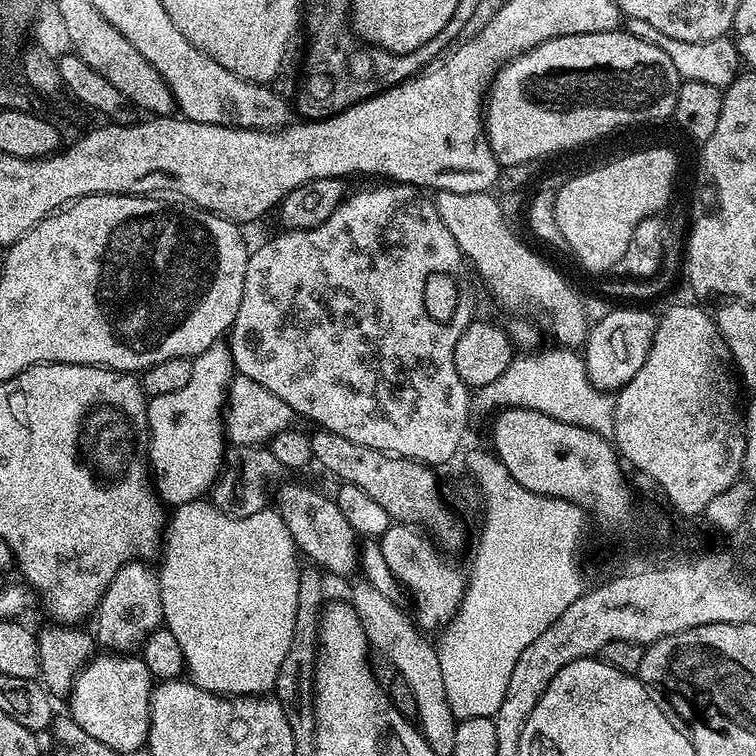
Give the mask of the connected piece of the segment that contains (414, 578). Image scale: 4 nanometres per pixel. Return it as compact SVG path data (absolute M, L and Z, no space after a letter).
M393 523L386 534L379 537L382 558L386 558L386 566L392 571L396 583L417 592L424 600L432 600L443 592L448 592L449 609L456 609L464 597L466 572L456 564L444 560L445 553L421 529L410 524Z

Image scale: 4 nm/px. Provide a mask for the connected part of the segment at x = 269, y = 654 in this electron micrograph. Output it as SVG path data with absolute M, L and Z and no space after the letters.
M203 499L181 504L173 512L162 540L164 561L158 564L158 575L164 624L174 634L188 678L213 695L271 693L294 633L302 567L286 522L275 510L250 514L250 518L232 518Z

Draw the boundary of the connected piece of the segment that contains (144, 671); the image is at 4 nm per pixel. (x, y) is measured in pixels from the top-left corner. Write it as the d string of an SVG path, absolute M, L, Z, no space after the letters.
M96 654L84 665L66 697L67 711L91 737L121 754L136 752L148 743L150 698L154 678L136 654Z

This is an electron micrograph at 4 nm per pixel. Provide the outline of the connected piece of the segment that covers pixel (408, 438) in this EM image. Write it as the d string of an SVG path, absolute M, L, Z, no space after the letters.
M380 182L377 188L368 188L365 192L345 195L343 202L322 222L322 226L314 226L310 230L281 231L281 236L265 242L261 248L253 247L246 262L246 278L242 282L242 302L238 302L238 314L230 329L230 347L232 363L235 371L246 378L254 378L258 386L266 386L270 394L282 398L286 406L297 416L305 416L316 423L317 429L334 434L342 434L342 438L350 438L350 442L358 442L358 446L384 452L388 456L400 456L404 460L416 460L420 464L437 466L452 460L461 451L460 443L468 432L468 415L473 415L470 389L458 378L458 369L454 366L454 346L458 346L458 338L470 326L476 312L476 300L468 288L459 289L458 303L455 305L451 320L435 320L426 314L424 291L426 282L437 274L456 274L462 265L460 247L454 242L454 234L446 230L442 218L438 218L438 210L431 199L428 200L423 191L411 184Z

